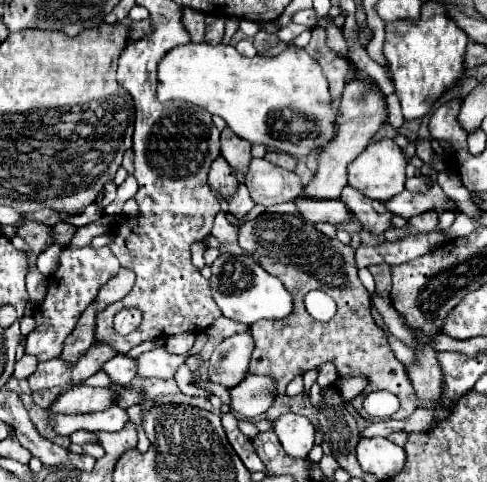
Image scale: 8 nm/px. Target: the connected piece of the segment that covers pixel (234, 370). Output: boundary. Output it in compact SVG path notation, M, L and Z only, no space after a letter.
M235 334L225 338L211 354L209 380L223 388L233 388L245 380L249 358L253 352L251 334Z

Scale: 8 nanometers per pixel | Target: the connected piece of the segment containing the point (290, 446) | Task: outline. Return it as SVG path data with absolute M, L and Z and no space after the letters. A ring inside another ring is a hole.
M285 412L273 422L273 430L283 450L291 458L307 458L313 446L313 434L315 434L315 428L309 422L309 418L293 412Z

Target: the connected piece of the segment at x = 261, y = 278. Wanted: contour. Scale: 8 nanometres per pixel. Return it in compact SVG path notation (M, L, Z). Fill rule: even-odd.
M219 254L217 260L211 264L211 278L209 278L211 294L215 304L221 308L223 316L243 322L255 324L257 320L265 318L285 318L293 308L293 298L279 282L279 278L265 272L257 262L249 256L235 256L235 254Z

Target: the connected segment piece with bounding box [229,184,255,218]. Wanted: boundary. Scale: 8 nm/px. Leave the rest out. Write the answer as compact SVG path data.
M245 184L237 186L237 194L229 200L229 204L234 206L234 215L238 218L243 218L249 214L249 210L255 206L255 202L249 196L249 190Z

